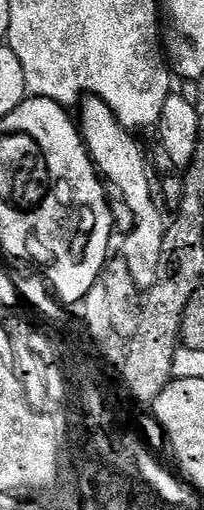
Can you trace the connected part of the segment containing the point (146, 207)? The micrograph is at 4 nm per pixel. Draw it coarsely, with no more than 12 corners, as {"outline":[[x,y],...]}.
{"outline":[[86,95],[79,128],[98,174],[129,209],[119,249],[147,291],[166,218],[147,157],[107,103]]}

